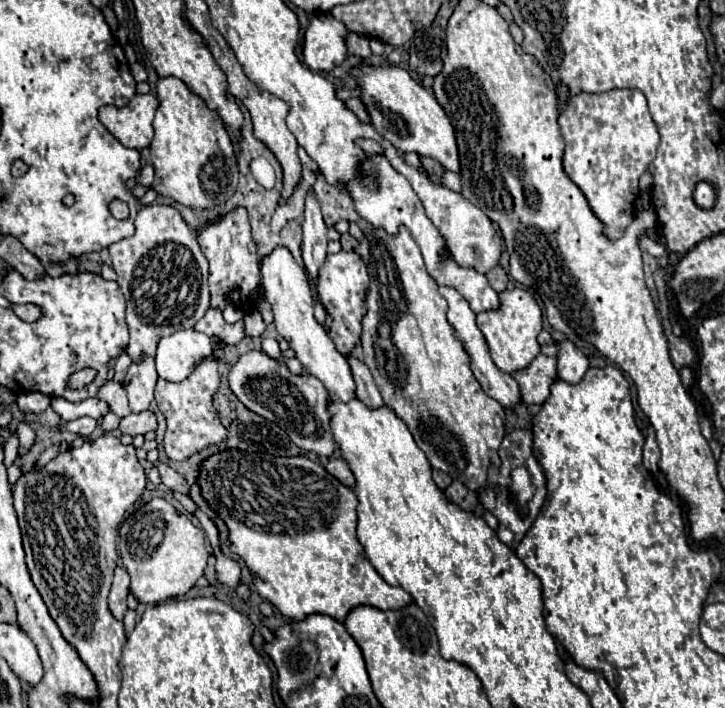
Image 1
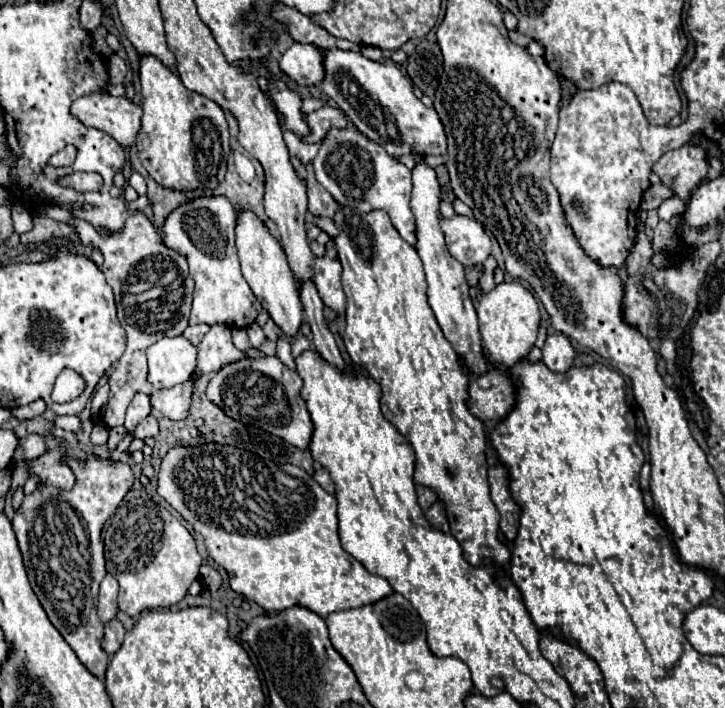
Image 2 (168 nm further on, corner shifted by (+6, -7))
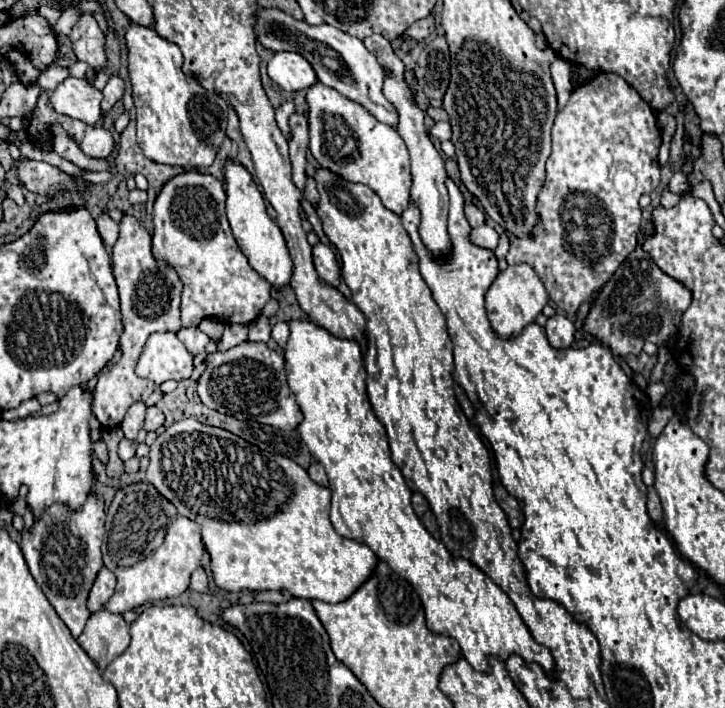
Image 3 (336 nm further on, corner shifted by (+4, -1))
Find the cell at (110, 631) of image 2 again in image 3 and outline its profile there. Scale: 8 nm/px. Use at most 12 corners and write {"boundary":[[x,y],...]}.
{"boundary":[[91,614],[77,638],[101,672],[129,646],[129,624]]}

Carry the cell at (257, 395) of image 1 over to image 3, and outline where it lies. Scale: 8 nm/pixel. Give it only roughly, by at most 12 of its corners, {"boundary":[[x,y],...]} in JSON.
{"boundary":[[243,342],[209,354],[205,406],[295,430],[285,358]]}

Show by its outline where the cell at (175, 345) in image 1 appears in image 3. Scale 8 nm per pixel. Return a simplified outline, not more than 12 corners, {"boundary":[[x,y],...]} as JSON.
{"boundary":[[173,332],[151,334],[135,372],[183,380],[193,354]]}

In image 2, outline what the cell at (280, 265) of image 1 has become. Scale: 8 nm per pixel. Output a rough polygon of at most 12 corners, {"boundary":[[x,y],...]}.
{"boundary":[[253,210],[237,214],[241,272],[285,336],[303,320],[279,240]]}

